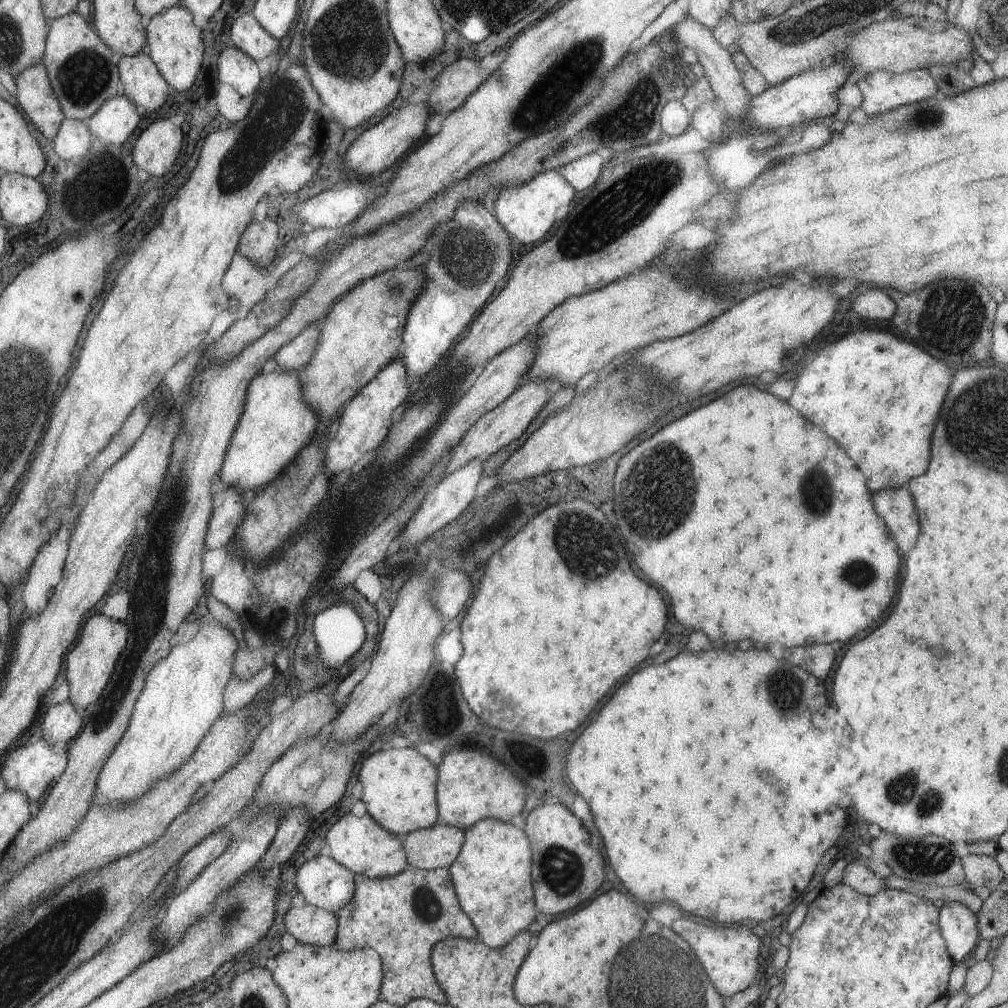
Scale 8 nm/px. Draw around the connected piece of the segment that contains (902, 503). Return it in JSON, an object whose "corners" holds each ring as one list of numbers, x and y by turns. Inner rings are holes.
{"corners":[[903,486,887,488,875,492,872,500,875,512,883,518,889,532,893,534,897,548,901,552,911,550,919,534,919,522,911,493]]}

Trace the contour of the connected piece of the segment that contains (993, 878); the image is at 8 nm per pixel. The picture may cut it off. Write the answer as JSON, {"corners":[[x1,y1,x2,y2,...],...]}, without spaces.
{"corners":[[969,853,960,858,960,861,964,870,964,880,970,888,985,886,992,891,995,886,1005,880,1006,876,992,856]]}

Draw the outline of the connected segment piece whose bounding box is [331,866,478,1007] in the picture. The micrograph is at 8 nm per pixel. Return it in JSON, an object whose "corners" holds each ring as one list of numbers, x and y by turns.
{"corners":[[407,866,399,874,383,879,370,879,362,874,354,874,353,898,341,909,336,910,335,914,336,937,331,946,341,952,365,948,376,950,382,960,383,971,378,1000,400,1007,413,999,429,999,437,1004,445,1004,445,995,432,971,430,961,432,946,447,937,478,940,473,923,459,906,450,872,446,868,426,871]]}

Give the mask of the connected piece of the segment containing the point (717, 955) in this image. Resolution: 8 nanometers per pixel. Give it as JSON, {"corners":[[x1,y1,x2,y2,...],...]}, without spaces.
{"corners":[[677,918,671,923,671,930,679,934,697,954,702,969,707,973,715,990,721,996,733,996,736,992,745,990,761,978,763,966,757,957,760,954,762,942,754,930,746,926,732,928,713,928,693,922,693,918]]}

